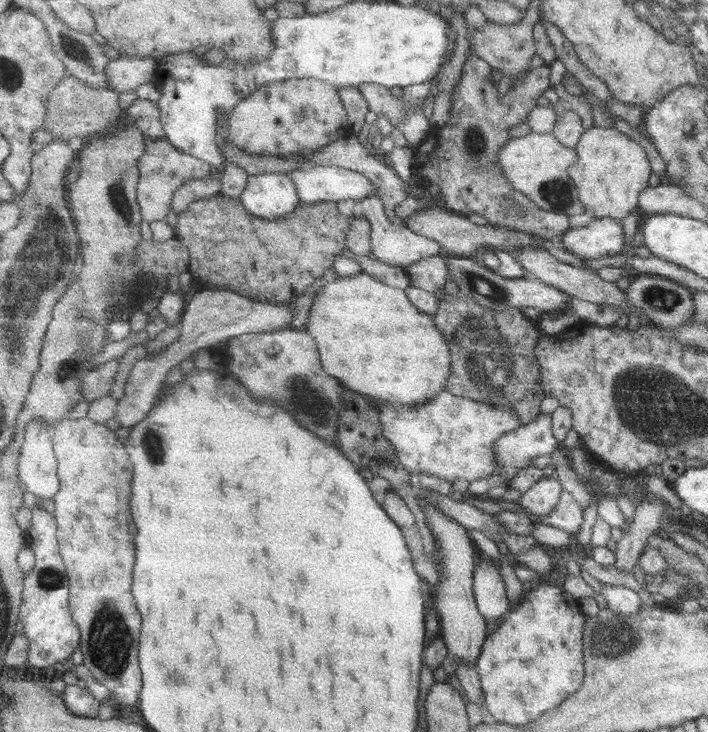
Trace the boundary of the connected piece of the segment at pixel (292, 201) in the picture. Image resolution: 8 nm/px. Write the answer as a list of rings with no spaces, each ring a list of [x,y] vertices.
[[[288,173],[249,175],[240,198],[250,213],[266,219],[287,216],[302,202],[299,189]]]

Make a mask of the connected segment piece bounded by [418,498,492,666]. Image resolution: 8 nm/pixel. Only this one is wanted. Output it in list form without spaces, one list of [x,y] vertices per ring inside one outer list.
[[[418,498],[421,512],[426,524],[431,528],[431,533],[436,539],[439,554],[441,554],[441,564],[443,571],[440,574],[439,584],[435,584],[431,589],[435,592],[435,606],[437,607],[440,633],[444,637],[444,644],[449,650],[449,656],[467,664],[478,664],[479,657],[484,647],[484,642],[488,638],[492,625],[481,615],[477,605],[476,593],[474,590],[474,576],[477,565],[477,552],[473,546],[473,540],[467,536],[467,527],[457,523],[453,517],[445,512],[440,512],[436,504],[432,504],[428,498]]]

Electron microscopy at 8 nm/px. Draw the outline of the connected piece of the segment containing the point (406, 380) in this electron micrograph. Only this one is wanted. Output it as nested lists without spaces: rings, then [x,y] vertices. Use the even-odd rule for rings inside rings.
[[[360,273],[329,281],[319,288],[313,300],[307,331],[317,341],[325,370],[343,386],[376,401],[405,406],[425,404],[446,390],[449,376],[452,375],[453,356],[445,338],[447,334],[437,327],[434,315],[421,312],[409,299],[406,289],[388,286],[384,279]]]

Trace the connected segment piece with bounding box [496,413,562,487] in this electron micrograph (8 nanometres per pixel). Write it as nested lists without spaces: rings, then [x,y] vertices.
[[[551,413],[541,414],[532,423],[521,425],[509,431],[496,442],[499,472],[506,474],[505,486],[512,486],[516,474],[532,465],[532,460],[539,454],[550,454],[562,446],[553,433]]]

